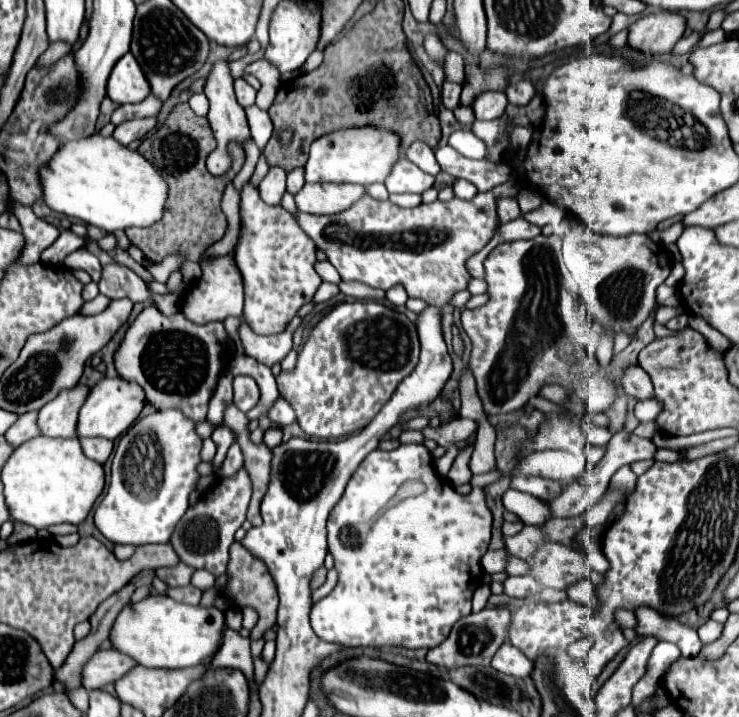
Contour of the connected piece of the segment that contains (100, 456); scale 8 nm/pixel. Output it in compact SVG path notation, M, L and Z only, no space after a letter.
M89 438L89 440L81 440L83 452L87 458L97 460L99 464L105 464L105 460L109 458L111 450L113 450L113 442L111 440L101 440L101 438Z

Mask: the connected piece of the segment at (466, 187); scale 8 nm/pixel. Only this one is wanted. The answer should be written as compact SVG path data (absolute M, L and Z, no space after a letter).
M459 178L459 180L453 184L453 192L455 192L455 196L461 198L461 200L473 200L475 194L477 194L477 188L475 188L471 182Z

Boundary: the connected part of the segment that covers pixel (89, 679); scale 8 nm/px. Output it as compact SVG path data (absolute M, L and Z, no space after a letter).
M115 648L97 650L95 656L83 668L83 688L85 690L103 688L103 686L123 678L135 666L137 666L137 662L131 656L117 652Z

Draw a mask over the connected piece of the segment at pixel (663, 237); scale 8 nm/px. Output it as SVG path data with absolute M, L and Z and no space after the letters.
M677 221L674 224L672 224L668 229L666 230L654 230L652 232L649 232L647 236L653 240L653 242L661 242L664 245L673 244L677 241L679 236L684 230L683 222Z

